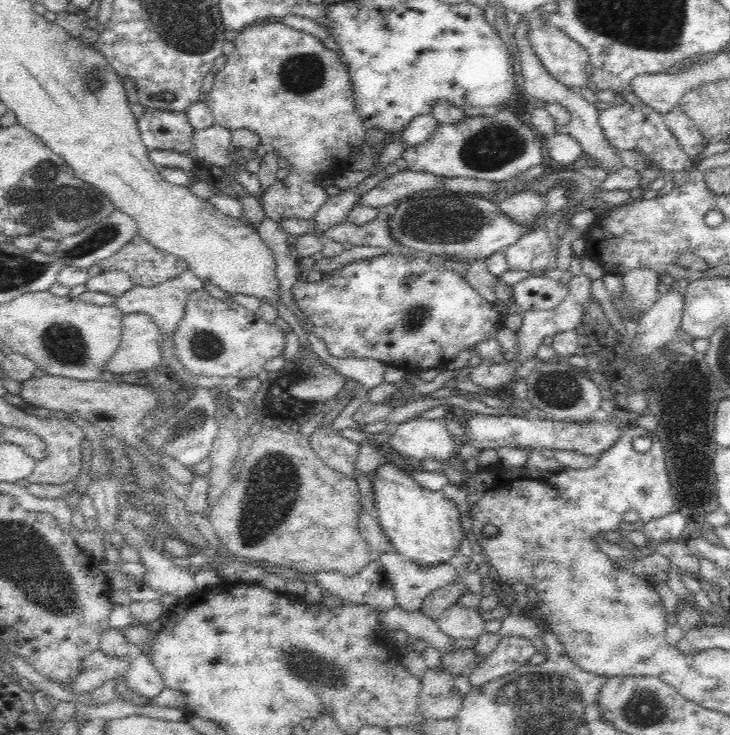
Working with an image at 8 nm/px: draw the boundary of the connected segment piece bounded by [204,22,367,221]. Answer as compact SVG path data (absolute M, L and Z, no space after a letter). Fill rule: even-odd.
M267 22L261 25L252 25L247 27L242 32L239 32L237 37L233 40L234 48L226 56L224 66L214 74L213 85L207 94L204 102L208 105L209 111L212 113L216 123L224 126L228 130L240 130L246 129L255 132L262 144L266 144L269 148L272 148L280 157L285 158L290 162L292 167L288 170L290 178L286 177L284 180L278 179L276 184L261 195L261 205L264 209L265 216L271 218L273 221L280 221L288 218L297 218L300 220L312 219L316 216L316 213L320 210L320 207L326 202L326 200L300 200L304 196L304 186L306 184L312 184L312 174L314 172L326 172L330 170L332 166L350 166L349 157L352 156L352 152L356 152L362 144L364 144L364 132L367 129L362 122L362 117L358 115L356 107L354 107L354 91L352 91L352 81L348 74L348 68L346 64L340 62L338 55L328 49L318 37L313 36L305 31L295 30L285 23L280 22Z

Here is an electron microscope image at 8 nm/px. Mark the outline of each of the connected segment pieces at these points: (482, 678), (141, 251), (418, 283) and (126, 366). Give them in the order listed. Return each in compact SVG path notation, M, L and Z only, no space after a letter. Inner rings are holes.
M522 637L503 638L478 668L468 674L469 689L481 687L484 683L524 667L538 652L532 641Z
M139 233L98 265L102 272L126 272L135 285L143 287L162 284L188 269L188 265L177 256L152 246Z
M390 250L386 254L381 254L370 259L358 259L351 261L343 267L333 270L326 278L318 282L308 282L306 280L298 281L291 288L292 298L296 300L298 308L302 310L314 326L313 337L320 338L326 343L328 352L334 358L372 358L384 364L402 370L405 374L420 373L425 370L446 367L458 353L470 350L480 342L497 339L497 333L502 327L505 313L495 304L488 302L481 294L478 294L468 281L458 273L452 272L450 268L443 266L440 258L430 257L420 251L412 253L409 251Z
M147 314L124 315L121 326L124 328L120 346L104 366L107 378L163 366L162 333L152 318Z

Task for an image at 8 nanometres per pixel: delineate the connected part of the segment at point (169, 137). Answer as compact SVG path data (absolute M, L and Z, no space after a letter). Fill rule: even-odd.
M146 108L137 117L140 136L148 151L166 150L178 154L188 154L193 148L193 134L185 113Z

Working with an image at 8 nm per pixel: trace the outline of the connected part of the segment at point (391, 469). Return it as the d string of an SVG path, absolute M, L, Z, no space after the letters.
M392 456L383 465L374 471L374 477L370 478L372 491L374 493L375 516L383 528L383 533L388 537L394 550L404 558L410 559L422 567L448 563L456 554L462 540L463 528L461 525L460 511L458 505L447 500L440 491L428 491L422 488L411 478L408 469L400 469L397 465L397 458Z

